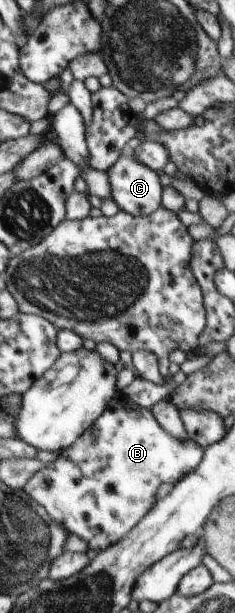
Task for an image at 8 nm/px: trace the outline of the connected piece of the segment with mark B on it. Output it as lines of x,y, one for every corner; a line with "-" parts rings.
120,393
108,402
106,410
96,418
92,427
68,450
59,452
54,462
46,463
42,470
38,470
26,482
23,490
66,532
86,540
86,554
94,556
129,534
154,507
158,488
166,482
178,483
186,474
198,468
204,455
205,449
198,446
196,440
174,438
158,424
151,409
131,403

